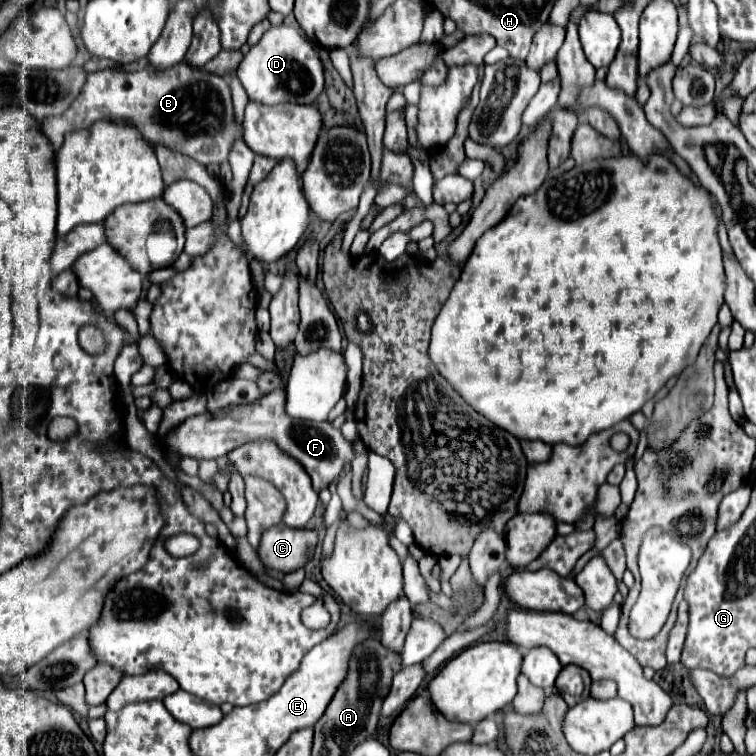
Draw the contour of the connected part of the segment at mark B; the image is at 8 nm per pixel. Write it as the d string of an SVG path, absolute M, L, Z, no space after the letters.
M185 63L163 71L149 67L135 73L113 69L89 73L77 101L73 101L61 117L45 119L41 129L51 139L51 145L59 149L67 131L87 129L99 119L131 119L151 145L167 145L193 157L201 165L225 163L233 143L243 139L243 125L235 119L227 81L205 69L191 69Z

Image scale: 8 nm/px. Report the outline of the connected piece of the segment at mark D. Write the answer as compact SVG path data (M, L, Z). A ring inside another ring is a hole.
M279 25L271 27L257 45L243 57L237 67L237 77L243 83L249 101L277 105L277 103L299 103L311 105L323 91L323 65L311 41L297 29Z

